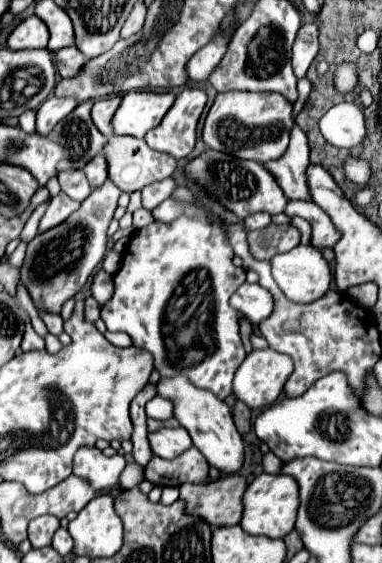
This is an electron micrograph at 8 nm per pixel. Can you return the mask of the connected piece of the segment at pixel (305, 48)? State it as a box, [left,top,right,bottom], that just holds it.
[293,23,319,77]

